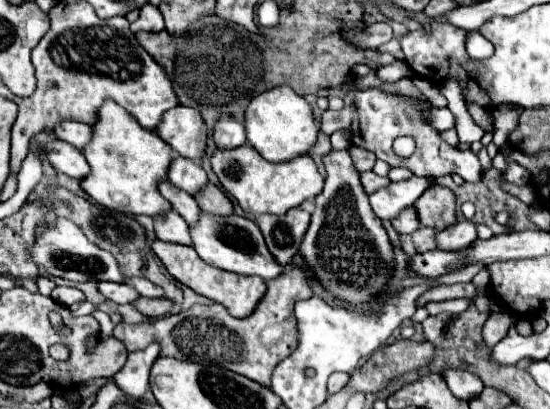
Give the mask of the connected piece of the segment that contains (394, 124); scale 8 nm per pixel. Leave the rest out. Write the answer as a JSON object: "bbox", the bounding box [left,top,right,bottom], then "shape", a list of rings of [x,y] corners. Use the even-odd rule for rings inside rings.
{"bbox":[320,88,484,184],"shape":[[[376,88],[362,90],[362,92],[350,92],[344,96],[344,107],[340,112],[332,112],[332,110],[324,112],[320,130],[330,136],[332,132],[341,129],[348,129],[351,136],[354,134],[354,136],[358,136],[358,140],[364,140],[364,148],[372,150],[380,160],[388,162],[390,166],[406,166],[416,176],[438,178],[438,176],[456,172],[466,182],[476,184],[476,182],[480,182],[482,172],[484,172],[476,154],[472,154],[470,150],[464,150],[464,152],[456,150],[454,146],[440,140],[438,132],[424,120],[424,116],[420,114],[420,110],[416,106],[408,104],[402,96],[384,94]],[[398,136],[412,136],[416,140],[416,152],[410,158],[398,158],[398,154],[394,154],[392,142]]]}

